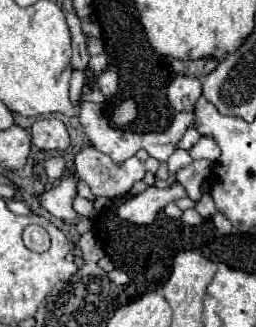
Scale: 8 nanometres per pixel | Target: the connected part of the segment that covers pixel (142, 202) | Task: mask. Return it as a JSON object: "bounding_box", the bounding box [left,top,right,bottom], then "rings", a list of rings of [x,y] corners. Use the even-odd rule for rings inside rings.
{"bounding_box":[119,180,187,226],"rings":[[[177,180],[169,188],[151,186],[145,192],[125,200],[119,206],[119,216],[127,222],[147,226],[147,224],[153,224],[153,220],[161,208],[165,208],[169,202],[173,202],[177,198],[185,198],[185,196],[187,196],[187,192]]]}

